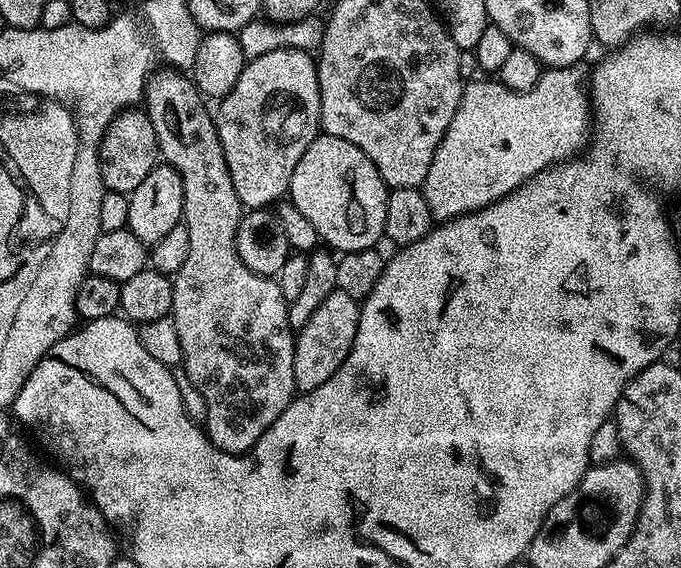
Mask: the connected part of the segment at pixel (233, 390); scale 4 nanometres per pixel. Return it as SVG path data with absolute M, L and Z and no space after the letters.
M167 70L168 72L156 72L147 77L144 86L143 107L148 113L150 122L154 126L156 135L156 147L163 163L169 164L182 178L182 194L184 195L184 215L182 223L190 234L190 250L186 254L186 262L182 262L182 270L178 270L172 280L172 311L170 313L174 326L178 330L178 342L182 346L182 370L190 378L190 382L198 388L198 394L202 394L202 402L206 402L206 418L202 421L206 429L208 439L215 448L221 448L224 452L243 454L248 452L262 438L262 434L268 429L281 414L288 409L297 395L298 389L294 382L294 336L288 327L289 301L282 298L282 290L278 287L275 279L267 276L259 276L251 272L240 261L236 254L236 231L242 219L242 205L238 194L234 190L234 182L230 178L230 170L224 161L224 151L220 145L220 135L216 133L216 120L208 113L205 97L191 79L188 80L183 71Z

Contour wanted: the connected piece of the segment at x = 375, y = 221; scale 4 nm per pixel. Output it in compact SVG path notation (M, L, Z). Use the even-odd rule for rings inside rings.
M320 134L308 147L306 154L298 158L298 166L294 166L294 174L288 182L287 195L290 197L291 204L297 207L303 217L317 230L319 239L329 249L343 254L376 248L379 245L378 242L382 240L386 226L386 202L389 191L388 185L378 174L374 162L370 162L370 158L366 158L366 154L358 150L358 146L342 138Z

